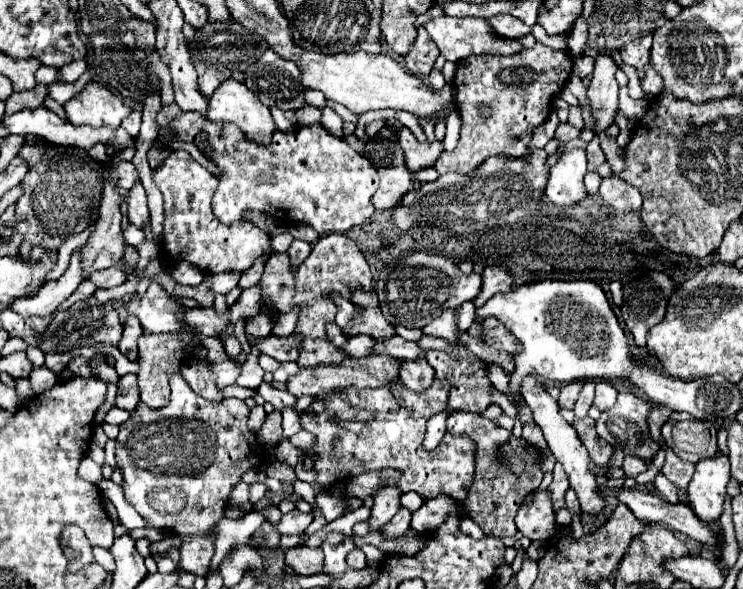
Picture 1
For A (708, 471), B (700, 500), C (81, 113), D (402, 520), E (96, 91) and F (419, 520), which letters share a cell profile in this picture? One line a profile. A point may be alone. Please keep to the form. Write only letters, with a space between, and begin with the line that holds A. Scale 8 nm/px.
A B
C E
D
F

